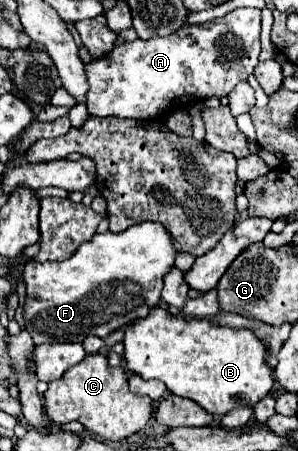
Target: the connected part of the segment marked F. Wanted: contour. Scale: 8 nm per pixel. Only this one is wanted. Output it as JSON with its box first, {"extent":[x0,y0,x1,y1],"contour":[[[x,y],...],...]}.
{"extent":[23,222,177,346],"contour":[[[141,222],[119,234],[95,234],[89,242],[81,244],[81,248],[77,248],[71,258],[63,262],[37,264],[35,260],[29,260],[23,266],[23,280],[27,286],[27,298],[23,304],[25,330],[31,334],[35,346],[57,342],[81,344],[89,334],[105,338],[121,326],[129,324],[131,320],[147,316],[149,310],[159,304],[163,276],[173,268],[175,256],[177,250],[173,248],[167,230],[157,222]]]}

